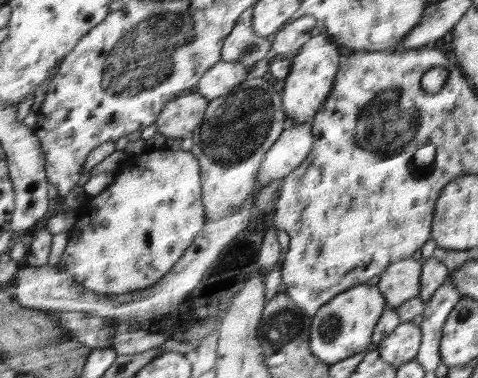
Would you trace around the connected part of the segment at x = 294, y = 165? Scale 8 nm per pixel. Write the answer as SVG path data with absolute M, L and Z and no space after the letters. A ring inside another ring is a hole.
M312 121L287 125L285 132L267 152L259 170L257 185L269 186L273 180L282 180L298 168L314 150L315 135Z

